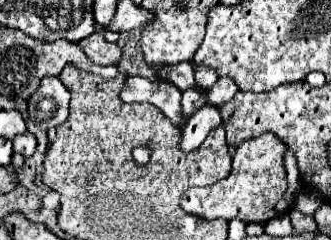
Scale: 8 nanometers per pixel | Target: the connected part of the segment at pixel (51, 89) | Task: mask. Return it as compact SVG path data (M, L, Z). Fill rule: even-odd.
M45 77L41 79L41 87L37 95L29 99L29 119L47 133L53 133L55 127L69 119L69 91L61 83L59 77Z

